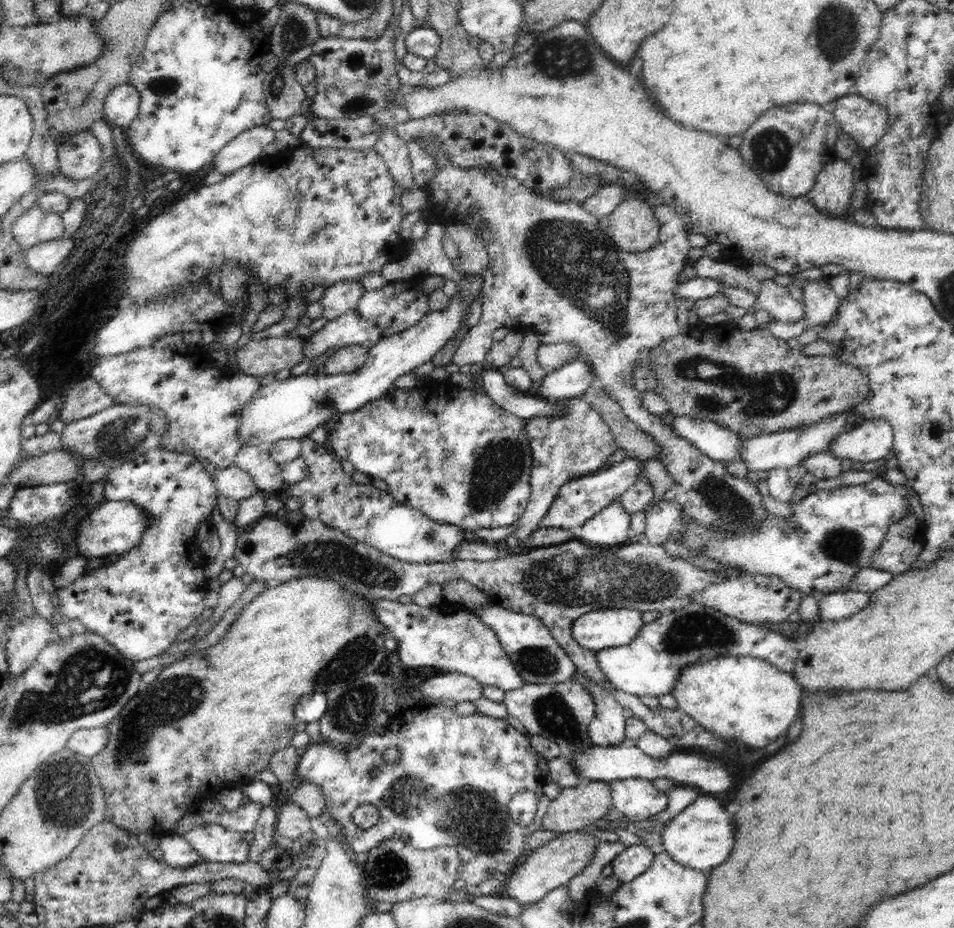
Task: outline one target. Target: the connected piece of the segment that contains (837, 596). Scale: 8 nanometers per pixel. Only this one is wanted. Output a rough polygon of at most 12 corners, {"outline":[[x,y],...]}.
{"outline":[[840,590],[819,600],[819,620],[838,620],[864,608],[870,593]]}

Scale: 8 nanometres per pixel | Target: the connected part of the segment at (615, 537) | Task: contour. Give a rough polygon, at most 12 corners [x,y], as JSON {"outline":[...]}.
{"outline":[[620,498],[580,527],[598,547],[630,542],[630,515]]}

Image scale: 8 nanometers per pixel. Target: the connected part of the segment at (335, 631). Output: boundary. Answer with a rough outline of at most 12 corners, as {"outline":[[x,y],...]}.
{"outline":[[332,578],[264,589],[162,669],[92,766],[173,834],[290,745],[392,632]]}

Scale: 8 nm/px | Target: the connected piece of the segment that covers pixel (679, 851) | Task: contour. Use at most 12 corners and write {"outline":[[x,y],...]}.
{"outline":[[701,794],[661,829],[676,863],[708,873],[736,844],[721,797]]}

